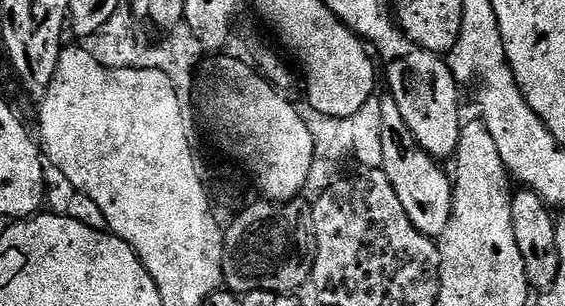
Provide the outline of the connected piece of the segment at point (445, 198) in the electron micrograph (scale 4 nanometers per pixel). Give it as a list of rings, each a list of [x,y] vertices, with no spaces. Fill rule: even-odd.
[[[390,97],[382,100],[383,108],[381,109],[381,137],[377,140],[377,147],[383,154],[383,163],[381,163],[381,170],[389,177],[389,185],[393,185],[393,193],[397,193],[397,201],[399,202],[402,214],[405,216],[406,222],[410,226],[416,227],[419,231],[423,227],[423,223],[433,223],[433,227],[447,227],[451,224],[451,210],[453,209],[453,193],[451,188],[453,186],[453,179],[450,174],[447,175],[442,171],[440,164],[431,156],[428,151],[421,149],[421,145],[413,137],[413,133],[409,129],[409,125],[405,125],[405,117],[401,117],[401,109],[397,109],[397,101]],[[427,191],[427,199],[431,203],[431,213],[433,217],[429,217],[429,221],[423,221],[423,193]]]

